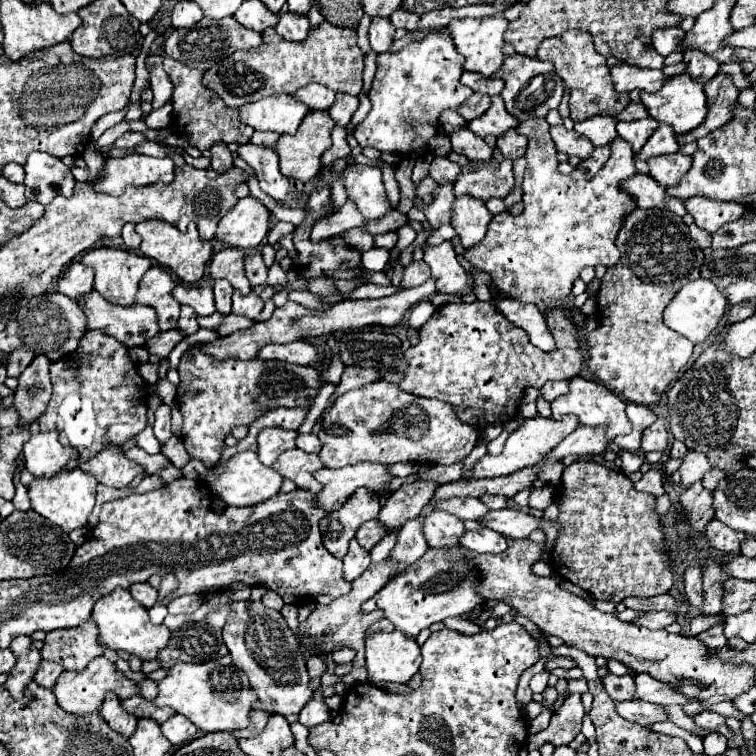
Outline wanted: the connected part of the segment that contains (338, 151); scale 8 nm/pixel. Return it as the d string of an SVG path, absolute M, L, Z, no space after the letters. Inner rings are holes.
M336 126L332 130L332 146L324 152L324 158L322 158L322 168L320 168L320 176L326 168L332 166L334 160L338 158L348 158L350 154L350 146L346 144L346 130L342 126Z

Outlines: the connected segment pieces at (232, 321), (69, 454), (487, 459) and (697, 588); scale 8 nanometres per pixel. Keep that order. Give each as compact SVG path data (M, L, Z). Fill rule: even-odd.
M228 314L226 318L222 318L220 326L216 328L216 334L218 336L230 336L232 332L236 330L242 330L242 328L250 328L252 322L248 318L240 318L240 316L234 316L234 314Z
M40 432L24 444L26 470L36 478L54 476L66 466L68 460L76 460L78 454L70 446L62 446L58 432Z
M574 414L564 416L562 420L554 420L554 418L530 418L524 420L524 424L512 432L506 440L506 446L502 450L500 456L484 456L476 466L474 466L474 478L494 478L494 476L508 476L514 474L518 470L524 470L528 466L536 466L536 462L544 460L544 454L548 454L548 450L554 450L570 432L574 432L580 426L580 422L576 422Z
M688 566L684 572L684 592L690 600L690 604L700 606L702 604L702 568L700 566Z

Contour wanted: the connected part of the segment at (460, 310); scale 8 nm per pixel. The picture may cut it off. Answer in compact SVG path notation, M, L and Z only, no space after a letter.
M472 302L472 304L444 304L440 306L432 316L430 320L420 328L420 340L416 346L410 346L406 352L404 352L404 358L408 360L408 370L406 370L406 376L404 380L400 382L400 388L408 394L416 394L416 396L422 396L422 398L436 398L436 400L442 400L442 402L448 402L454 410L456 410L456 416L464 422L464 424L470 424L474 428L486 428L486 426L494 426L494 424L506 424L508 420L516 418L518 414L518 406L520 406L520 400L524 396L524 390L528 386L532 388L542 388L546 380L572 380L574 376L580 374L580 368L582 368L582 362L584 362L584 354L580 352L580 342L576 340L578 336L578 328L574 326L572 322L572 314L564 308L552 308L552 310L546 310L546 322L548 322L548 330L552 330L552 338L556 342L556 350L552 352L544 352L540 348L536 348L534 344L530 344L528 340L528 334L524 334L524 330L520 330L518 326L512 326L512 322L508 322L492 304L488 302Z

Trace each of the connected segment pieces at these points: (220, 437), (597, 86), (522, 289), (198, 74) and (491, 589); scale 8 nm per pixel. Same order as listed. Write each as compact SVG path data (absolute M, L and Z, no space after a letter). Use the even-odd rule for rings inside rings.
M192 346L190 354L184 354L180 364L180 386L176 394L178 410L184 416L182 426L182 442L188 454L200 460L208 470L212 470L222 450L226 448L226 436L232 432L234 426L248 426L252 420L260 418L266 410L274 406L310 406L316 398L322 382L320 370L288 364L280 360L270 360L268 370L264 360L224 360L216 362L214 358L206 356L200 346Z
M568 30L560 36L548 38L540 44L538 56L540 60L550 60L556 66L556 74L564 80L564 84L570 90L570 120L580 122L590 116L616 116L624 110L624 106L630 102L628 94L616 94L612 88L610 68L606 66L606 58L596 52L592 36L588 32L580 30Z
M528 118L528 122L520 122L516 126L516 132L524 134L528 138L526 148L526 174L522 182L524 190L524 212L518 216L512 214L498 214L492 218L488 232L484 240L464 252L464 258L480 268L486 270L492 276L492 282L498 290L502 290L506 296L520 300L520 302L532 302L538 304L538 300L544 302L556 302L570 294L572 282L578 278L580 270L584 266L614 266L620 260L620 252L616 248L616 236L622 226L624 216L636 208L636 202L620 190L620 182L634 176L634 152L628 142L624 142L620 136L616 136L610 142L610 158L602 166L602 170L592 178L586 180L584 172L576 168L570 176L564 176L558 172L558 160L556 160L556 148L550 140L550 126L544 118Z
M168 56L164 58L164 70L174 84L172 102L174 102L176 126L178 126L178 130L182 130L190 136L192 146L196 146L198 150L204 152L204 150L210 150L210 146L216 142L224 142L224 144L230 144L230 142L248 144L250 142L254 130L240 122L236 108L224 106L224 102L218 94L214 94L212 90L202 86L202 74L204 74L202 70L188 68L186 64L180 64Z
M514 540L504 552L500 554L472 554L472 562L476 562L476 570L480 570L480 580L476 590L480 590L480 596L484 600L502 600L506 604L510 604L514 610L518 610L520 616L532 620L546 636L558 636L562 638L568 646L576 646L580 650L584 650L590 656L604 656L606 660L618 660L624 666L628 666L630 670L634 670L636 674L646 672L666 684L674 684L680 686L680 692L690 696L690 698L698 698L698 700L706 700L714 694L726 694L730 698L740 696L742 692L750 690L754 686L754 666L750 664L740 664L734 666L730 662L722 662L718 656L714 656L706 644L702 644L698 638L690 638L690 636L680 636L680 634L670 634L666 630L648 630L642 626L636 626L632 622L620 622L614 614L604 614L598 612L594 606L590 606L586 600L566 592L560 588L560 576L553 572L548 577L536 576L532 574L531 566L534 562L541 559L543 553L548 553L546 544L536 544L532 540Z

